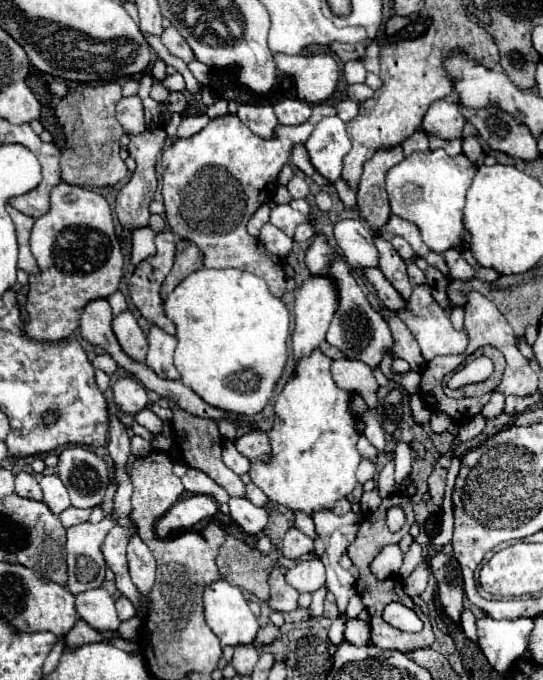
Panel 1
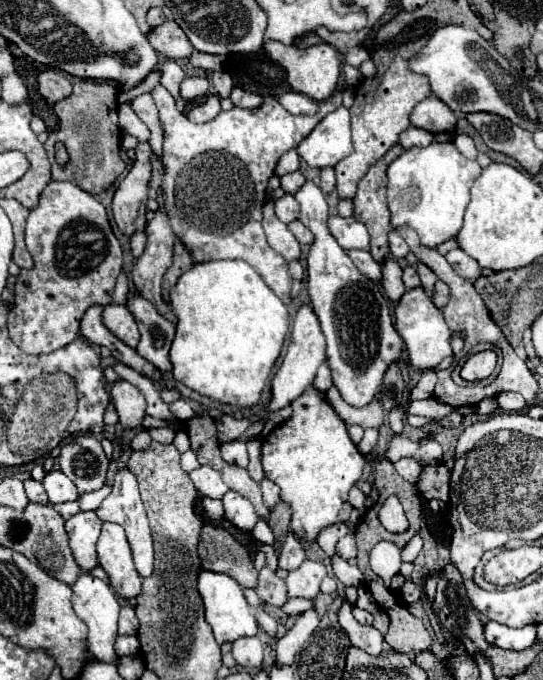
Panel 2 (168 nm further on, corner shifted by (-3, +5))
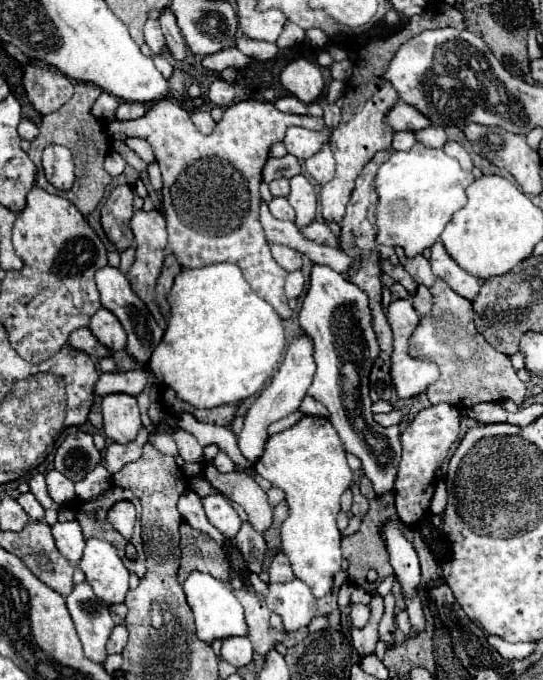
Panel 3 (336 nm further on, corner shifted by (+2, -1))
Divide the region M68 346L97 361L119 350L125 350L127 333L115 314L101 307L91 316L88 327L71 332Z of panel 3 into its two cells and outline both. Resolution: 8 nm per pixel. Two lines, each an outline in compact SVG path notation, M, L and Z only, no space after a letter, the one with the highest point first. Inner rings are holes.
M102 307L99 308L91 316L88 327L93 336L103 346L107 347L111 354L119 350L125 350L125 347L127 347L127 333L121 327L119 319L110 310Z
M89 327L78 328L78 330L71 332L68 346L71 347L71 349L81 351L81 353L88 355L88 357L93 358L95 361L112 355L107 347L103 346L103 344L93 336Z

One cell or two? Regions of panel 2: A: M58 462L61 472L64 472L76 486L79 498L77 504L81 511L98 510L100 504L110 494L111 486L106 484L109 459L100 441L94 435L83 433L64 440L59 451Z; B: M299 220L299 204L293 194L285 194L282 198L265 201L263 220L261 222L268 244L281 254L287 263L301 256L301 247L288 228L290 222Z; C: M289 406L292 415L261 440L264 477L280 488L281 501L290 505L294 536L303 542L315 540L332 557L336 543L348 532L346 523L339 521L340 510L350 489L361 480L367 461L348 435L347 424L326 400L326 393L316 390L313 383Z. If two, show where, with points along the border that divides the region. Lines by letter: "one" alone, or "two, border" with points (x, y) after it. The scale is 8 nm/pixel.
A: two, border (106, 485), (104, 484), (97, 489), (79, 495)
B: two, border (274, 200), (274, 213), (287, 225)
C: two, border (338, 521), (323, 528), (315, 539)

